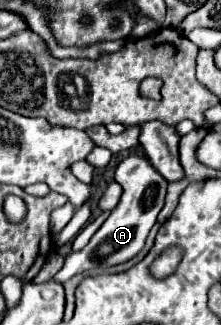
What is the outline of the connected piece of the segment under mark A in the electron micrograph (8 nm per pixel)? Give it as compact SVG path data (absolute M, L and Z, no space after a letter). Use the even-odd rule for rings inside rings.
M142 156L124 158L116 168L114 180L124 188L118 206L110 212L110 216L100 226L100 230L90 238L90 242L80 252L72 252L66 258L64 268L54 276L54 280L66 282L76 274L124 264L144 248L146 236L148 236L150 228L154 226L158 212L164 206L164 196L166 196L166 184L168 182L152 168L150 160L142 158Z

